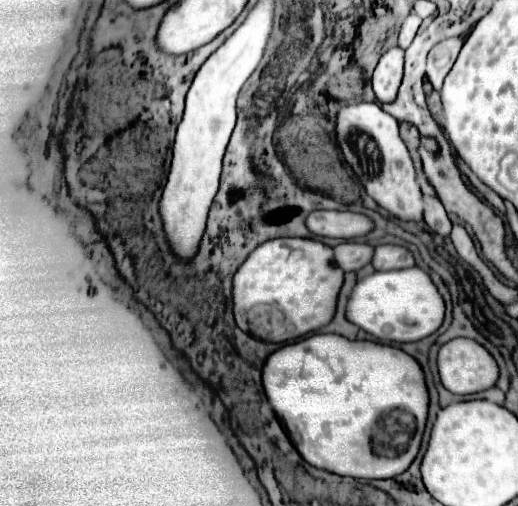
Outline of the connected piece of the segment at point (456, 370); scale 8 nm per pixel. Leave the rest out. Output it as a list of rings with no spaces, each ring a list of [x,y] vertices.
[[[454,338],[448,344],[444,344],[438,352],[438,370],[444,388],[448,388],[454,394],[474,394],[488,390],[496,386],[500,376],[500,368],[492,358],[492,354],[482,344],[470,338]]]

